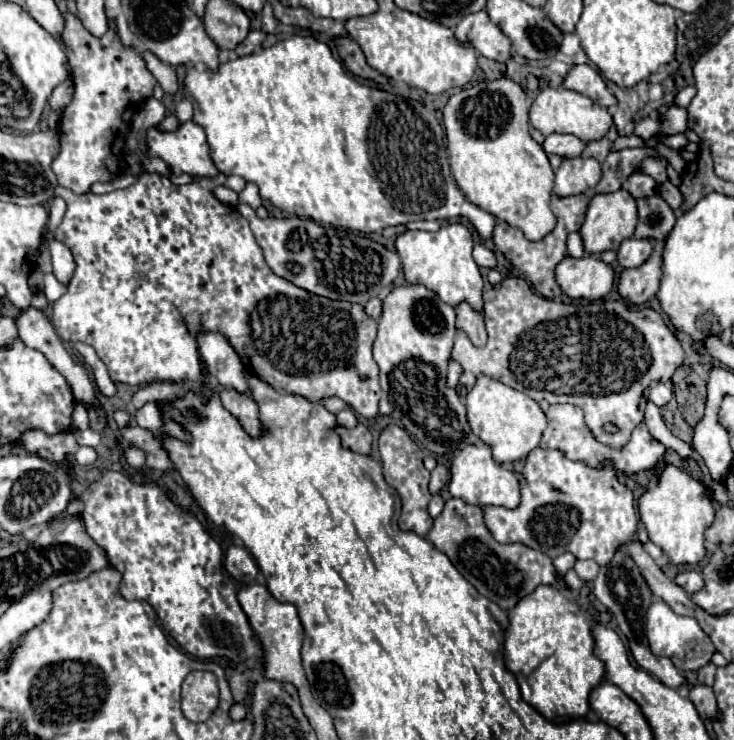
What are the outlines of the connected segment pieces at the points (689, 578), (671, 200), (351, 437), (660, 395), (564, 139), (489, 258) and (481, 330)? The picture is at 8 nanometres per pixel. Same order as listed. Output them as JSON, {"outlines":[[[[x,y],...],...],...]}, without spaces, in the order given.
{"outlines":[[[[684,570],[684,572],[676,574],[674,582],[676,582],[678,586],[682,586],[688,594],[694,594],[694,592],[698,592],[698,590],[704,586],[702,574],[700,574],[698,570]]],[[[666,182],[666,184],[662,184],[662,198],[674,208],[674,210],[680,210],[680,206],[682,206],[682,200],[684,200],[684,196],[682,196],[682,192],[676,188],[676,186],[672,186],[670,182]]],[[[358,424],[356,428],[344,428],[344,426],[336,426],[334,432],[340,436],[342,446],[358,452],[358,454],[370,454],[372,452],[372,432],[368,430],[366,424]]],[[[656,384],[650,388],[650,402],[654,402],[658,406],[658,402],[670,402],[672,400],[672,388],[666,384]]],[[[550,134],[542,146],[544,146],[546,154],[558,154],[564,158],[574,158],[574,156],[582,154],[586,144],[578,136],[572,136],[572,134]]],[[[476,244],[474,246],[474,260],[478,266],[484,266],[484,268],[494,268],[496,266],[496,256],[490,248],[486,248],[484,244]]],[[[460,302],[456,306],[456,326],[468,334],[468,338],[476,346],[486,344],[486,326],[484,326],[484,312],[476,312],[468,302]]]]}

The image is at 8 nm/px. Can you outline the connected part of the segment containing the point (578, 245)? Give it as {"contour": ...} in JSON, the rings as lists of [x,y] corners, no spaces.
{"contour":[[[570,234],[568,236],[568,254],[574,256],[574,258],[582,258],[584,256],[584,246],[582,246],[580,234]]]}

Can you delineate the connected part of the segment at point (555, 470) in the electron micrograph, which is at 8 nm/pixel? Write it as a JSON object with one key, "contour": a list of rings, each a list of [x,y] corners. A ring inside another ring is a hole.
{"contour":[[[534,448],[524,460],[520,472],[520,506],[514,510],[504,506],[482,508],[486,528],[502,542],[520,542],[528,548],[542,550],[550,558],[572,552],[576,558],[594,558],[598,564],[608,564],[622,544],[636,534],[636,514],[632,492],[618,482],[612,460],[604,460],[592,468],[584,462],[566,458],[560,450]],[[576,510],[580,526],[576,530]]]}

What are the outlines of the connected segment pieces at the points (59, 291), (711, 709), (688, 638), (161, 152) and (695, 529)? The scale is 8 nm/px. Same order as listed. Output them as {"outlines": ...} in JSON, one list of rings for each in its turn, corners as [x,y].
{"outlines":[[[[46,274],[46,276],[44,276],[44,292],[46,292],[46,298],[48,298],[50,302],[56,302],[56,300],[66,292],[66,286],[60,284],[60,282],[54,278],[54,274]]],[[[694,684],[690,688],[690,700],[694,702],[694,706],[702,718],[714,718],[716,716],[718,708],[716,708],[716,698],[714,698],[714,692],[710,686]]],[[[664,600],[654,602],[648,610],[648,642],[656,656],[668,656],[678,670],[698,670],[716,650],[696,618],[676,614],[668,604],[664,604]]],[[[193,121],[181,124],[174,132],[162,132],[150,128],[148,132],[148,154],[162,158],[174,174],[190,174],[190,176],[216,176],[218,170],[210,158],[210,148],[206,142],[204,130]]],[[[666,464],[658,484],[648,488],[638,498],[640,518],[648,530],[648,536],[658,544],[674,564],[696,564],[704,558],[704,530],[714,520],[714,506],[704,482],[692,478],[688,472],[674,464]]]]}

